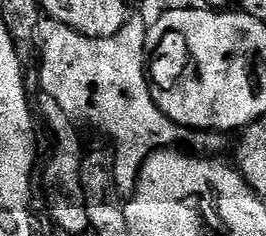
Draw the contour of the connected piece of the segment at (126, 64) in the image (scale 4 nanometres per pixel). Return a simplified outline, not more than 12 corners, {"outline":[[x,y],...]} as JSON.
{"outline":[[43,18],[42,92],[110,139],[134,193],[164,148],[221,157],[231,137],[182,128],[150,93],[147,21],[93,40]]}

